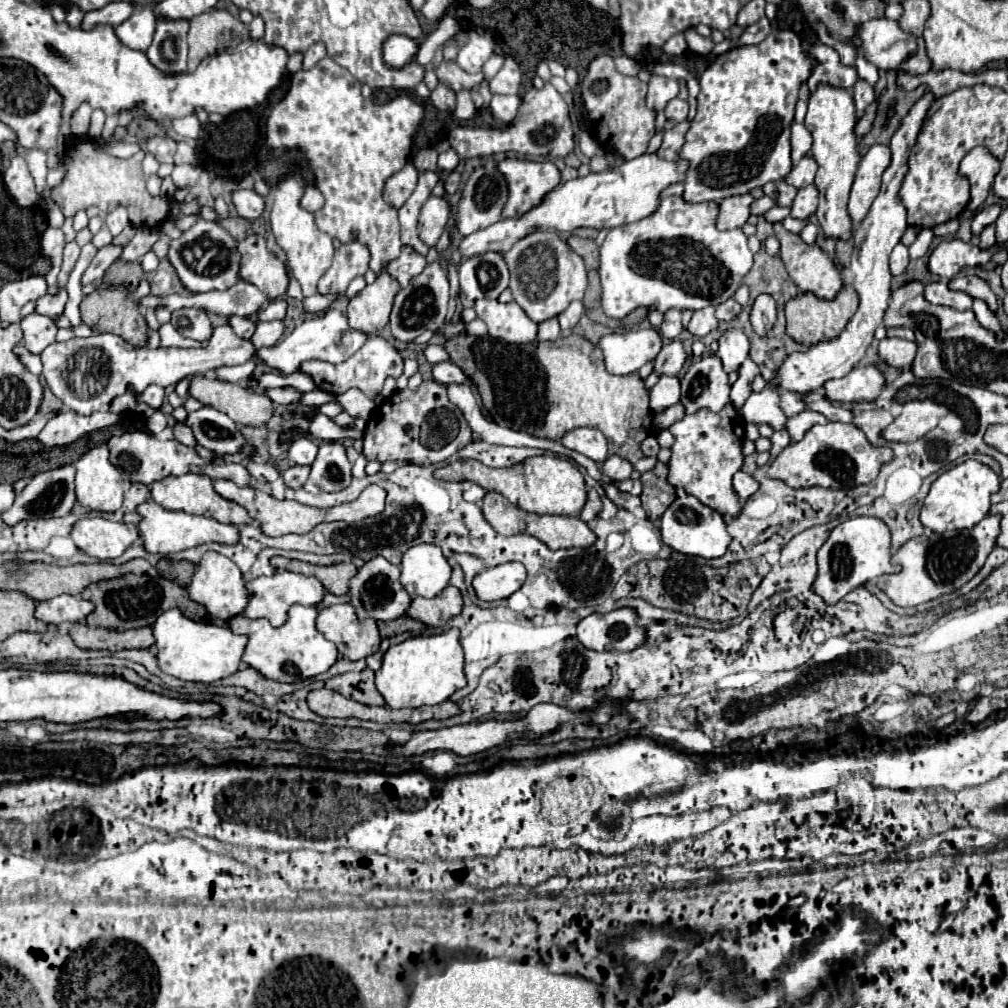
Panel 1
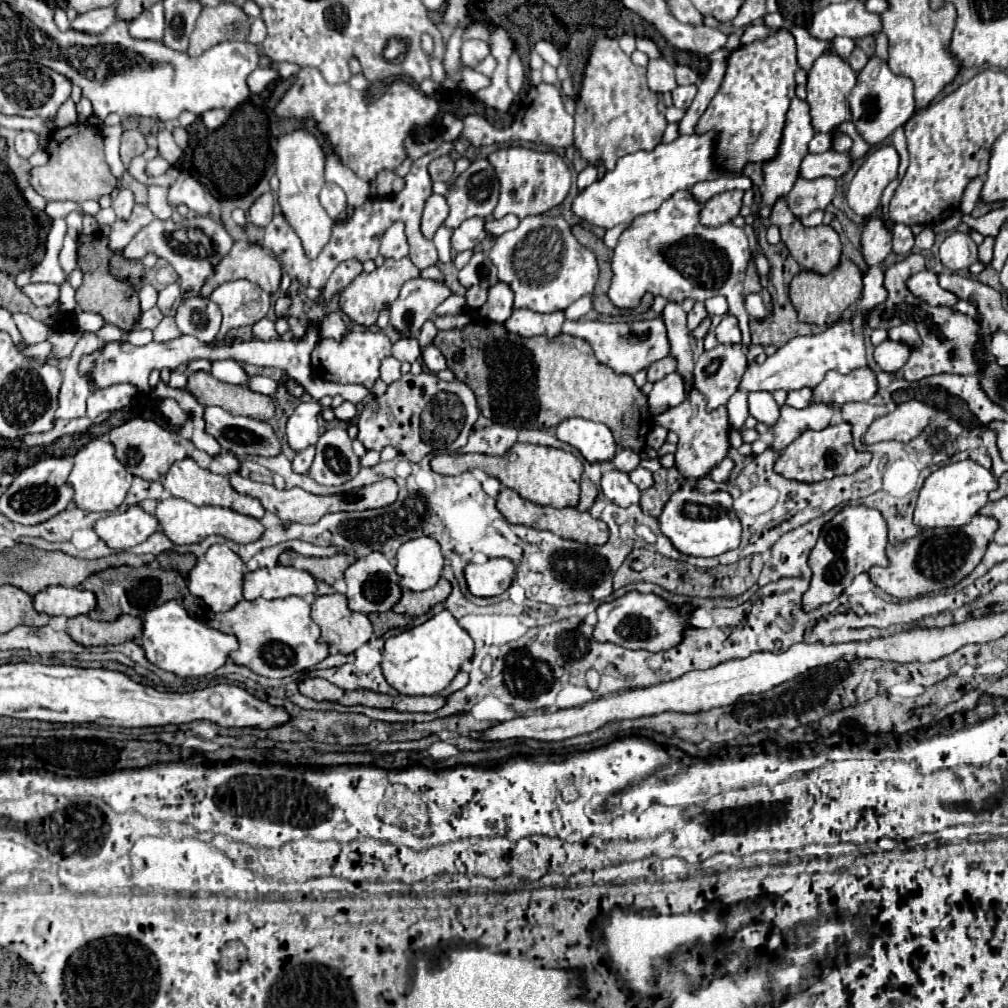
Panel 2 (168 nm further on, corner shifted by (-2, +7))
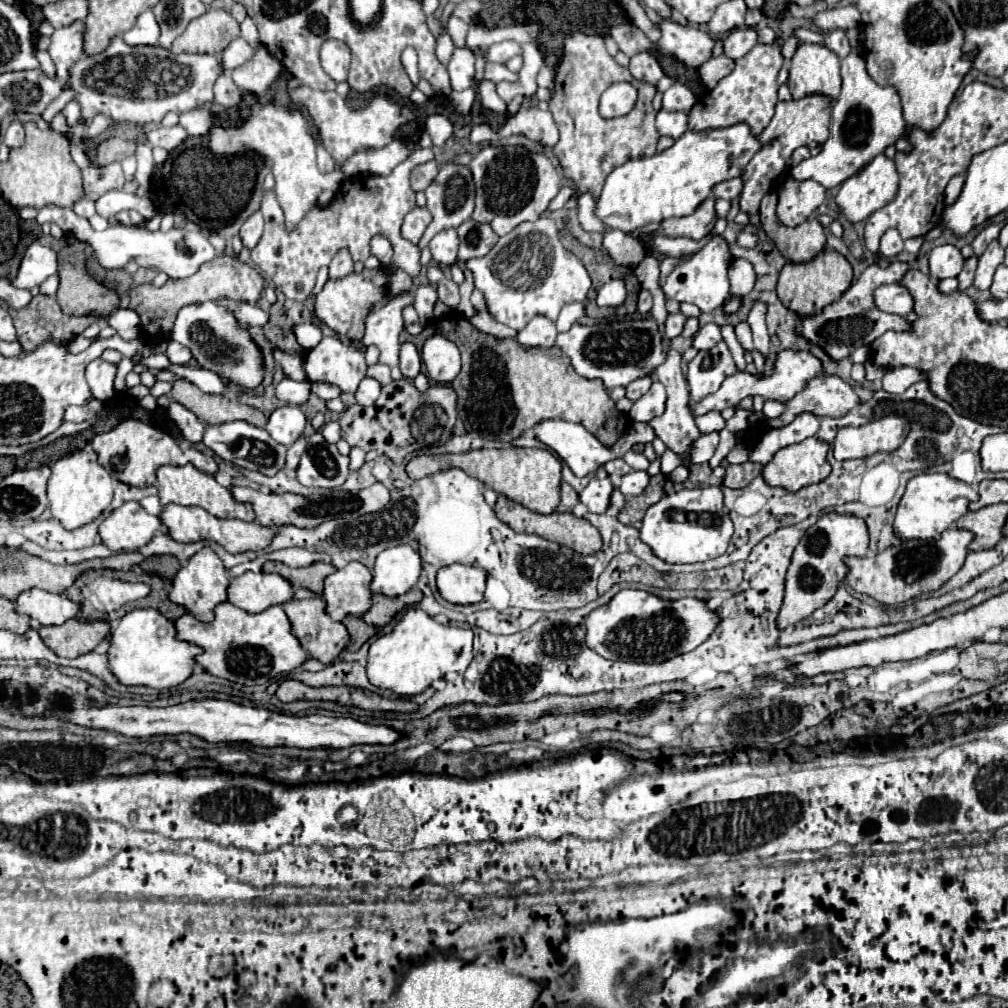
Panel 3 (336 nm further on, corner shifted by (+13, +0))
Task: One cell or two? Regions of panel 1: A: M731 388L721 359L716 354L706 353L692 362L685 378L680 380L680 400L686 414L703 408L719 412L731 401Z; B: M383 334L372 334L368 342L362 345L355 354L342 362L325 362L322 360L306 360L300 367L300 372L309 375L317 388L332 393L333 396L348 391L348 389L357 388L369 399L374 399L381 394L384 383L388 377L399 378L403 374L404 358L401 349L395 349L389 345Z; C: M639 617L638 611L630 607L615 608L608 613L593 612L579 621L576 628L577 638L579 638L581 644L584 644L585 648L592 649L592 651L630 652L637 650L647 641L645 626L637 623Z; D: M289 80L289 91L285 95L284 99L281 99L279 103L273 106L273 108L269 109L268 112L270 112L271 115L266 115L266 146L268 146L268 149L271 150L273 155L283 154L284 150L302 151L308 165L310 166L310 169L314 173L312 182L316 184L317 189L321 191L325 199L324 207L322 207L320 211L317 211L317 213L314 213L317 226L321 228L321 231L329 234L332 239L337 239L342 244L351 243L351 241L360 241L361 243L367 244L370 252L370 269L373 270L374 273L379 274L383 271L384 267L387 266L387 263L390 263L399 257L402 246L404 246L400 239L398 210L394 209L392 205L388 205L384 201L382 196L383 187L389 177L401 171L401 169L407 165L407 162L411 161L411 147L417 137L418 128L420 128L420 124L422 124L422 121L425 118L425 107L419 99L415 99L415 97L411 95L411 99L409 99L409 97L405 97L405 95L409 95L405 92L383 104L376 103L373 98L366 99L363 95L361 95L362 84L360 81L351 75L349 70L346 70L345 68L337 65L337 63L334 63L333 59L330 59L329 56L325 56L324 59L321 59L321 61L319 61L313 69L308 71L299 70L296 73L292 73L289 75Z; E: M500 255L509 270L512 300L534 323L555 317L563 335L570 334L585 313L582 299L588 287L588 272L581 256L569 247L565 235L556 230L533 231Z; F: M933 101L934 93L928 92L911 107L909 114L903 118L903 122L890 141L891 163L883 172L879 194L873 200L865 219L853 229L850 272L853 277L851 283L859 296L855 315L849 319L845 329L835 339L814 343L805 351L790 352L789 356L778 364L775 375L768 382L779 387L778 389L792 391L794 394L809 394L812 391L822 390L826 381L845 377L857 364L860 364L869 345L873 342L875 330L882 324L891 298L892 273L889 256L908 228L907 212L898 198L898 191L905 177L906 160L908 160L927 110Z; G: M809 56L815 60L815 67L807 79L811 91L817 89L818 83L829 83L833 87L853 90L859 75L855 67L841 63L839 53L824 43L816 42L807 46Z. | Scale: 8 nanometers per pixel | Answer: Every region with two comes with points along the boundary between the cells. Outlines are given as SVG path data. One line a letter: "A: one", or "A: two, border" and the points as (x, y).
A: one
B: one
C: one
D: one
E: two, border (581, 300), (576, 299), (572, 301), (555, 317)
F: one
G: one

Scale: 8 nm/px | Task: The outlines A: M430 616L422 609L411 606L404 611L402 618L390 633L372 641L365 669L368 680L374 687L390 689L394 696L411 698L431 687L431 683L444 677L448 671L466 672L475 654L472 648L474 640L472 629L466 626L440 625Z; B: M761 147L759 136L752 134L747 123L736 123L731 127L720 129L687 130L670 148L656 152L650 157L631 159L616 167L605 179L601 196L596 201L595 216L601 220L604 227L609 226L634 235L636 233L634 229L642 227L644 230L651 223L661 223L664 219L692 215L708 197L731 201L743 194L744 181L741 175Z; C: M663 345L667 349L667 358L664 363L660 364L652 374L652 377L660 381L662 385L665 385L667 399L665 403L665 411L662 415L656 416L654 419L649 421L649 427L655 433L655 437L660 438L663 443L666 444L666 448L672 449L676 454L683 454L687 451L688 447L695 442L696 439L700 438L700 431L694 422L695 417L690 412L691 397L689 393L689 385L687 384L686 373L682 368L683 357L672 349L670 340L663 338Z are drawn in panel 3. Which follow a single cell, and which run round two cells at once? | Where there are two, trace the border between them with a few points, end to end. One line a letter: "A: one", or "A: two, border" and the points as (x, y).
A: one
B: two, border (740, 176), (718, 182), (712, 188), (713, 195)
C: one

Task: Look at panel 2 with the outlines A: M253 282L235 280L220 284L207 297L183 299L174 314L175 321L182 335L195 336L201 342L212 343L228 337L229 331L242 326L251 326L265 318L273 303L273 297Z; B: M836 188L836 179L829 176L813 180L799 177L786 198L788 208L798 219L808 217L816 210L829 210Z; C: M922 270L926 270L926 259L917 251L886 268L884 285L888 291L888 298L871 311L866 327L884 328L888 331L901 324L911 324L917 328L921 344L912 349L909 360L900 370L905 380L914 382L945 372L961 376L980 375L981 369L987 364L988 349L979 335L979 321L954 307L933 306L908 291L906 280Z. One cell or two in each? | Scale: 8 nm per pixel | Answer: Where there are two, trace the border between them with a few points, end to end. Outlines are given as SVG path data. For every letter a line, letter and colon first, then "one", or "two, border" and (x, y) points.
A: two, border (206, 297), (218, 307), (221, 313), (221, 323), (215, 341)
B: one
C: one

